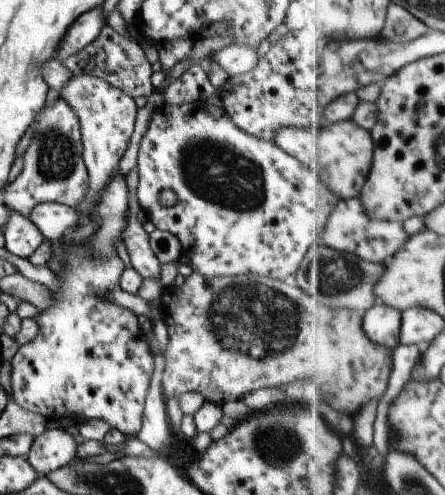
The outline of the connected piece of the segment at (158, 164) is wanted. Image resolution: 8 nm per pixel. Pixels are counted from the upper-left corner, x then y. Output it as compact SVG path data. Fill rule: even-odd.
M207 100L187 101L183 105L169 105L165 102L151 113L151 121L148 123L147 133L141 139L138 151L137 199L139 200L139 205L146 210L149 220L155 225L157 230L168 231L179 239L183 254L189 257L192 269L197 273L201 273L202 276L210 277L211 279L214 277L233 276L272 277L272 279L278 280L292 279L295 277L299 267L301 267L303 260L307 258L310 247L319 246L321 248L325 244L324 234L326 233L327 224L335 209L339 207L341 199L326 185L321 169L315 175L313 169L309 169L307 164L301 163L289 153L285 153L277 144L247 135L245 131L235 127L235 123L231 123L231 118L225 113L223 117L215 119L213 115L209 115L207 105ZM163 189L171 189L177 195L177 203L175 205L163 207L159 203L159 193Z

